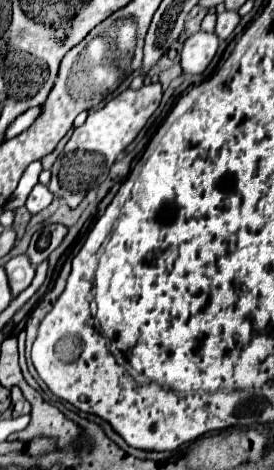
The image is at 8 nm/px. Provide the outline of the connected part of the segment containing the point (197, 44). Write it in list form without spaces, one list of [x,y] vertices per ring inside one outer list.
[[[197,32],[183,44],[181,50],[181,68],[185,74],[201,74],[213,60],[219,48],[217,34]]]

